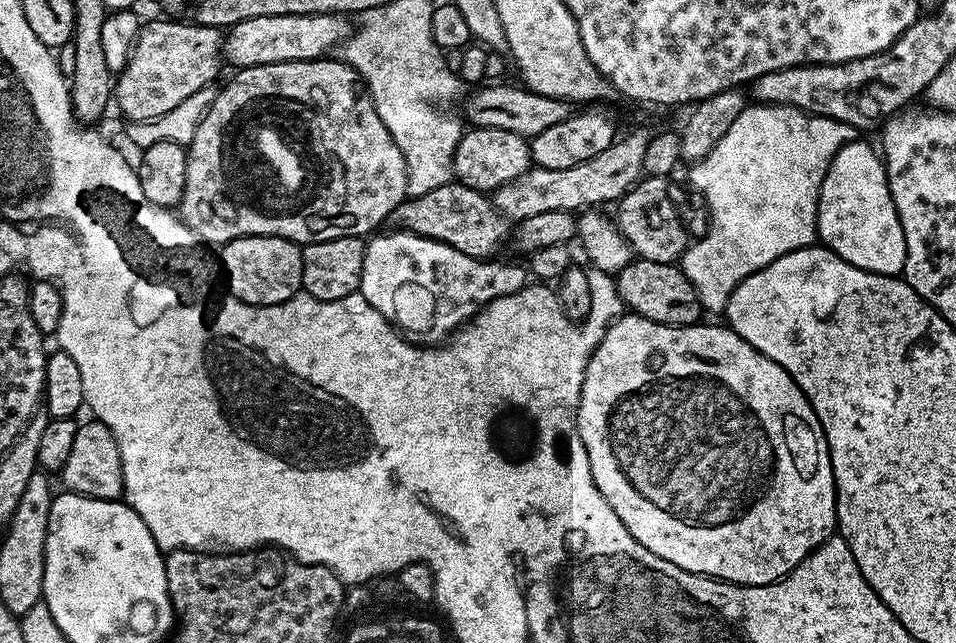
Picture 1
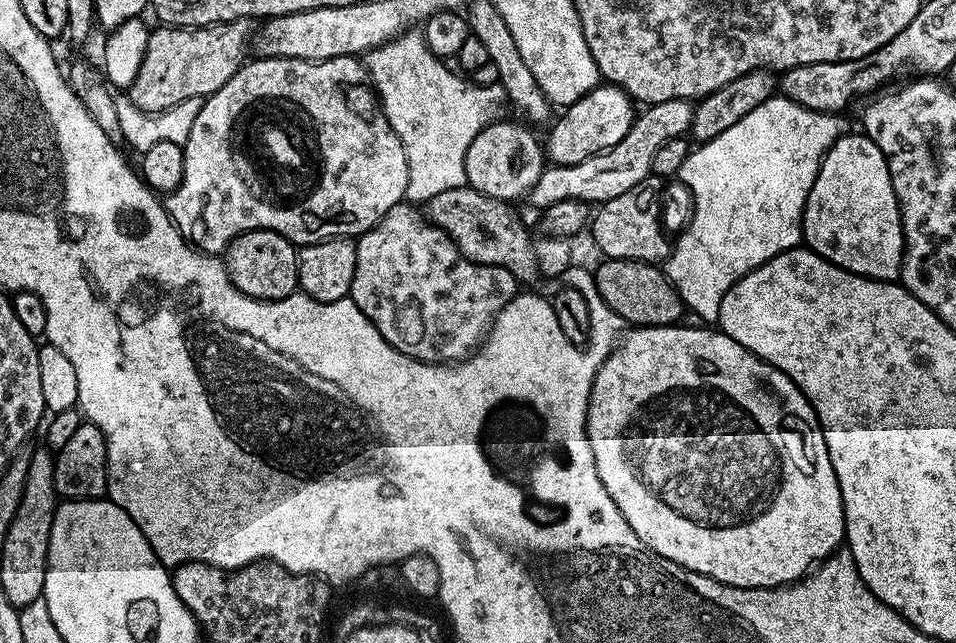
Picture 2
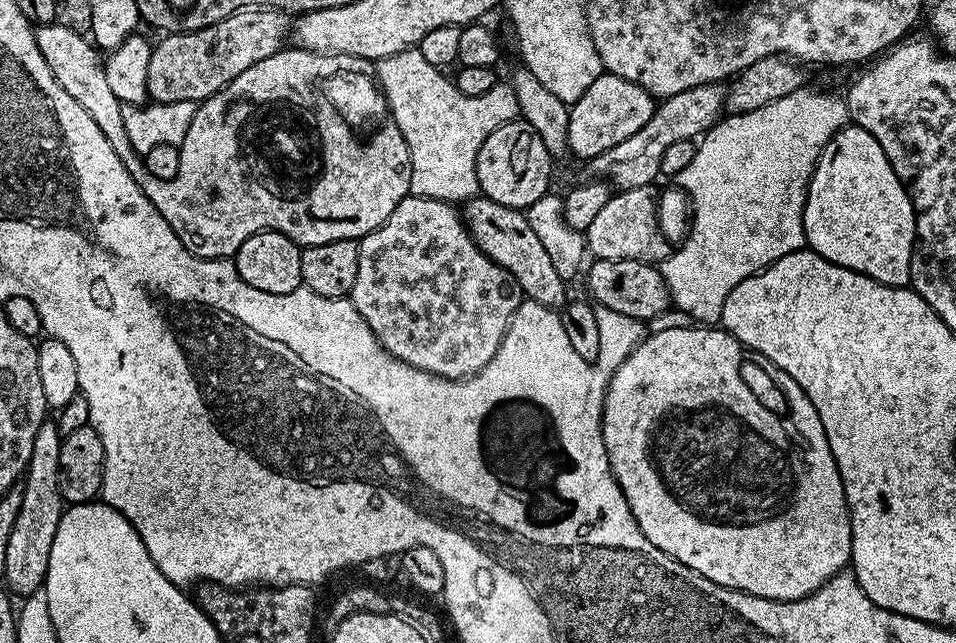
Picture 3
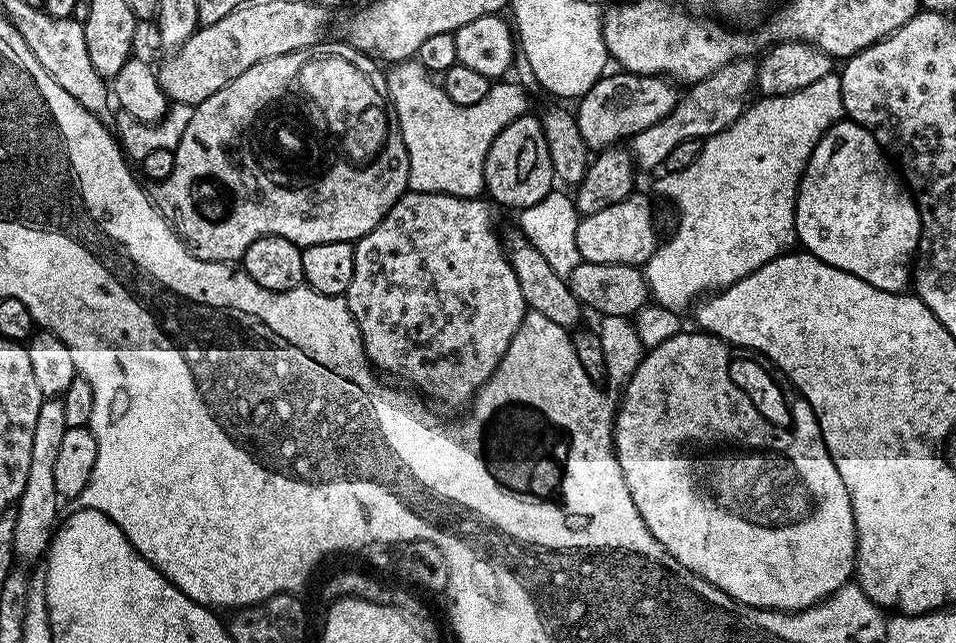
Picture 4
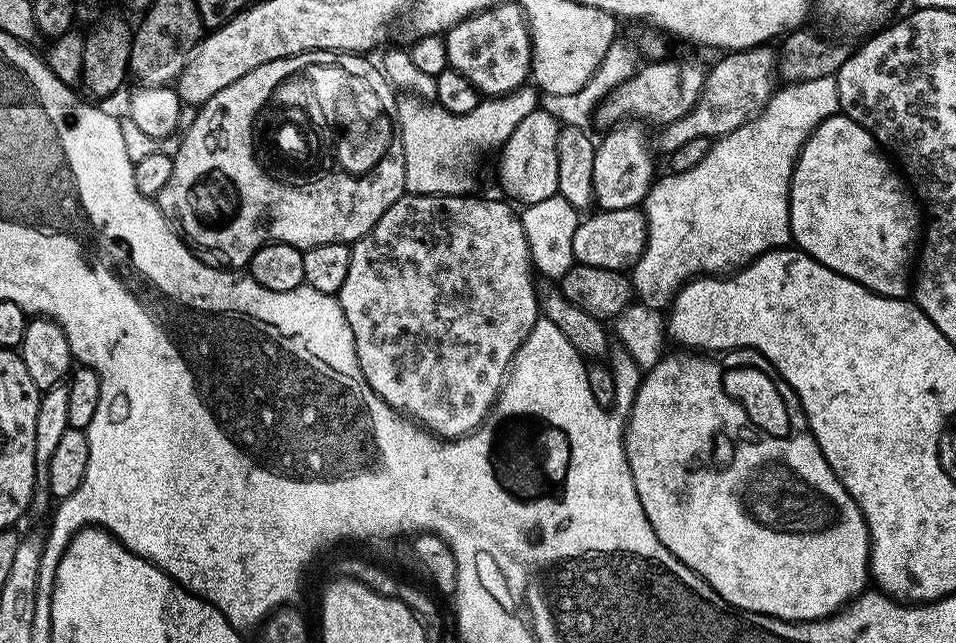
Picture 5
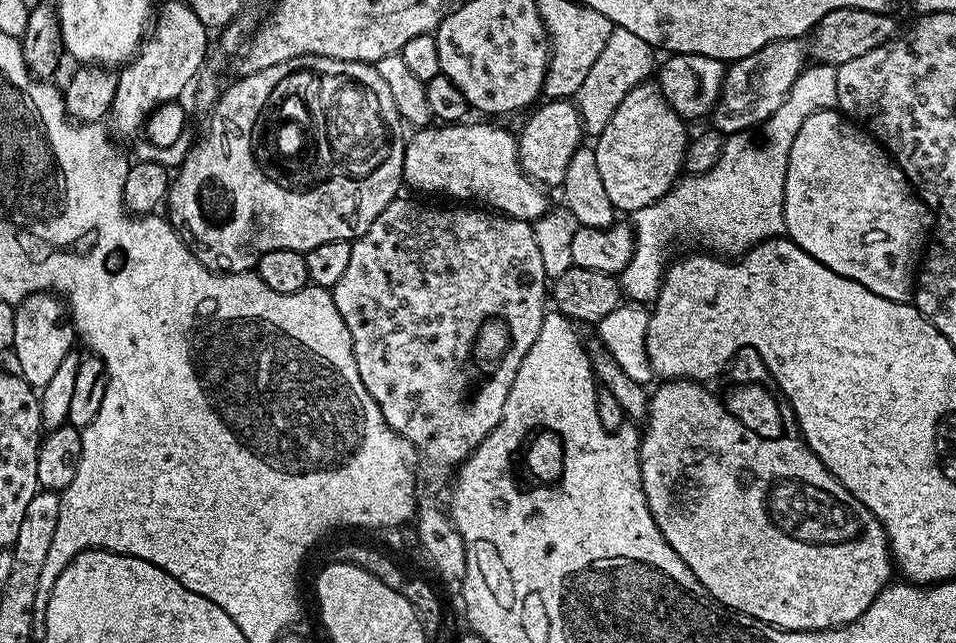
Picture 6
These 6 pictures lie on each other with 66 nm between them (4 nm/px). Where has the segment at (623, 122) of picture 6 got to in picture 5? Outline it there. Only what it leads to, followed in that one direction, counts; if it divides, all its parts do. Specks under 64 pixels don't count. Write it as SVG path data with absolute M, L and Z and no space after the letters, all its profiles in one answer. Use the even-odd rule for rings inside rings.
M625 122L617 124L611 130L603 133L604 137L599 137L594 154L594 186L592 194L594 204L600 210L626 210L627 208L640 208L648 191L651 190L654 181L657 179L656 164L652 161L652 152L648 149L648 136L636 122Z

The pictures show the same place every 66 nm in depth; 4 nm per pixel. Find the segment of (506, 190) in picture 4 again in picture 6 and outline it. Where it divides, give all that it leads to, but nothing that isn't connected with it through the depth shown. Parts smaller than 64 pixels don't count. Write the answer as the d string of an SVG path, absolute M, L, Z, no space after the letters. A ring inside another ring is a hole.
M549 99L544 103L531 113L533 116L525 122L524 129L518 132L520 169L545 189L559 189L566 178L566 166L570 166L570 158L574 158L574 154L582 147L583 140L580 139L585 139L586 133L579 110L571 99Z

